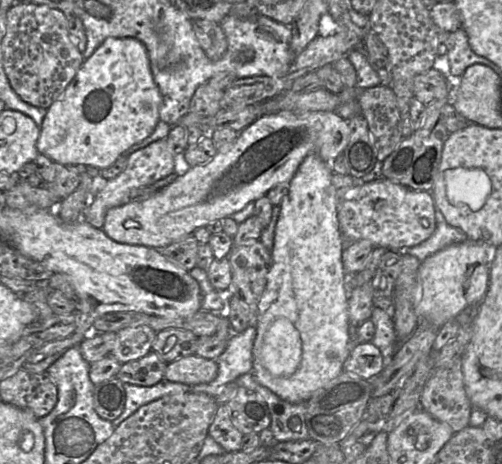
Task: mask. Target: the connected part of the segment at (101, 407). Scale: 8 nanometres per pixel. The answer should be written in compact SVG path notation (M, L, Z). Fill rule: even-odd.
M115 377L95 385L93 407L98 416L110 422L118 418L125 406L123 383Z

